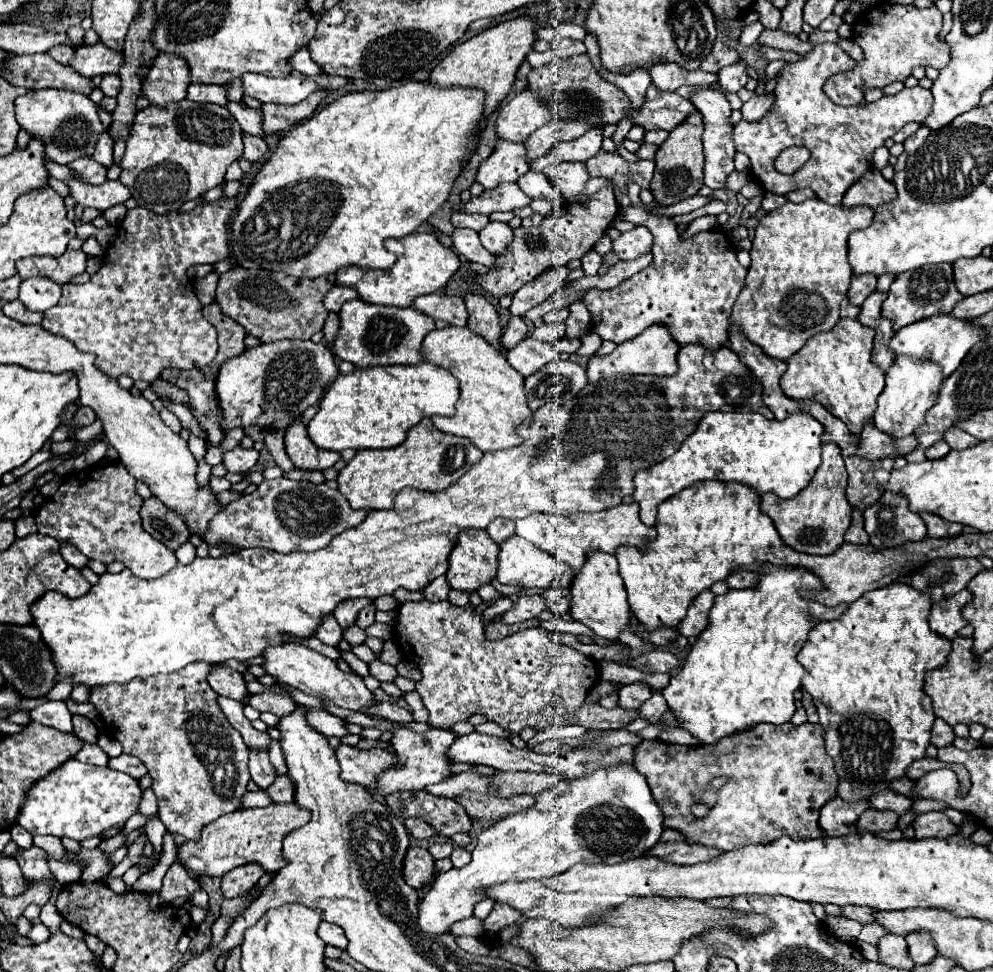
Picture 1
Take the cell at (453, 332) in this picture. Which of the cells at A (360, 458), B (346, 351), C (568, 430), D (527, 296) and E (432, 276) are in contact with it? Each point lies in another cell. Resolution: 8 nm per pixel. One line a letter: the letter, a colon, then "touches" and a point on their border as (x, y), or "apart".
A: touches (456, 435)
B: touches (422, 343)
C: touches (516, 433)
D: apart
E: apart

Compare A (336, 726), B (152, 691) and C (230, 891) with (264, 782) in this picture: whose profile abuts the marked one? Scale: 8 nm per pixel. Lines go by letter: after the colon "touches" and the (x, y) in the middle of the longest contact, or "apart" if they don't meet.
A: apart
B: touches (247, 764)
C: apart

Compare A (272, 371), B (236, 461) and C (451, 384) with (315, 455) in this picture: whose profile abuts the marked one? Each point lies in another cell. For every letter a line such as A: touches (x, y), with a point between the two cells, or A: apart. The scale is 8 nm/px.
A: touches (291, 421)
B: apart
C: touches (317, 445)

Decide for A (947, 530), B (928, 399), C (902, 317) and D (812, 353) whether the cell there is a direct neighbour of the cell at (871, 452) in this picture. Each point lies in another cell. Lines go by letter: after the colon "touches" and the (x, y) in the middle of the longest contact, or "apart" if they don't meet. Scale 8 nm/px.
A: apart
B: touches (889, 435)
C: apart
D: touches (862, 430)

